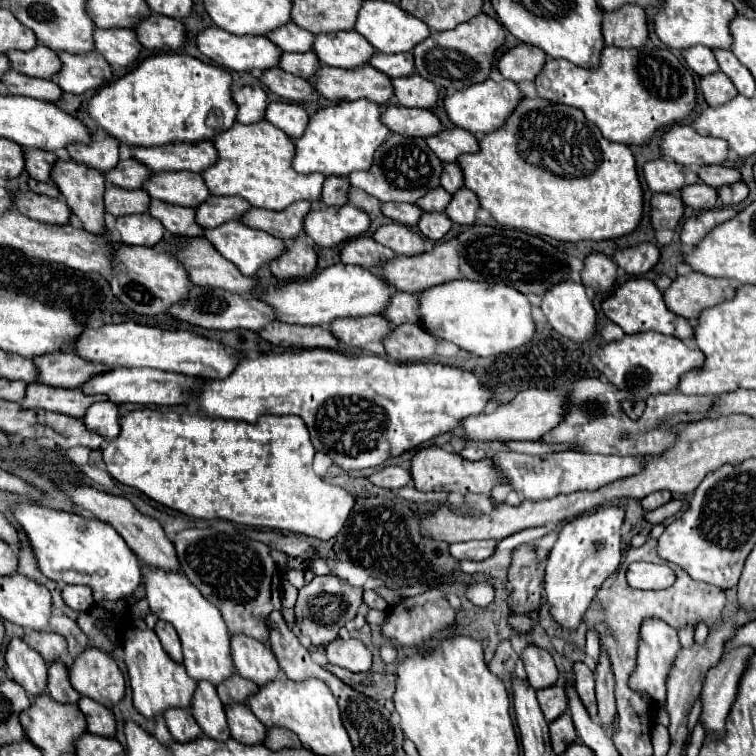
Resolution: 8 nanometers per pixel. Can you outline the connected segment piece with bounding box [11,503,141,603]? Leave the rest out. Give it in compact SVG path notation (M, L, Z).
M39 503L11 505L11 511L27 535L39 571L47 579L57 583L87 585L93 591L95 603L105 599L117 601L131 597L137 585L141 585L141 569L137 557L111 525L93 517L49 509Z

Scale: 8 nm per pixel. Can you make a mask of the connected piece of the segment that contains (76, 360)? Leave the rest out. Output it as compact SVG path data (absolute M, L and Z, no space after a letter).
M53 353L51 357L35 357L39 365L39 383L53 387L81 387L95 375L111 371L111 367L87 361L77 353Z

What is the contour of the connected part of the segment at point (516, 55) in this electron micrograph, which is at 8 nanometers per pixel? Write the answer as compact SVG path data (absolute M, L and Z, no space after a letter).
M521 43L509 51L505 51L499 61L497 61L497 69L505 79L511 81L533 81L533 77L539 73L539 69L543 69L547 55L533 45Z

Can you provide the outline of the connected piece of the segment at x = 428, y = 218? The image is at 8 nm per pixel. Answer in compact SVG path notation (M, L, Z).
M423 213L417 221L417 227L427 239L437 241L451 229L451 219L445 213Z

